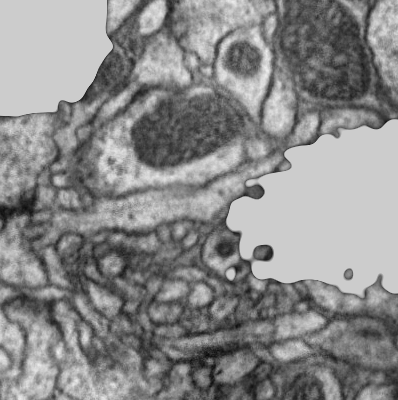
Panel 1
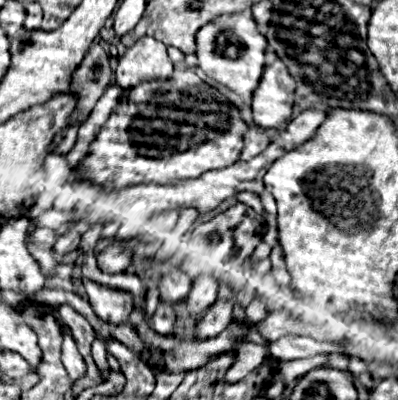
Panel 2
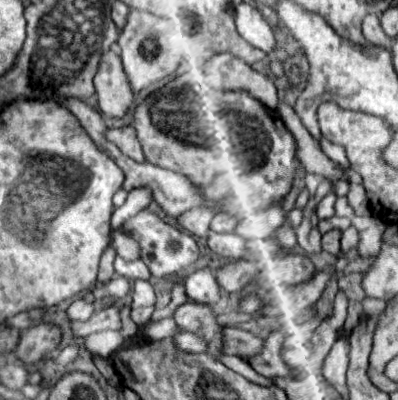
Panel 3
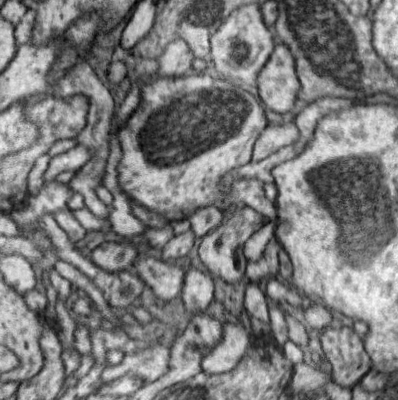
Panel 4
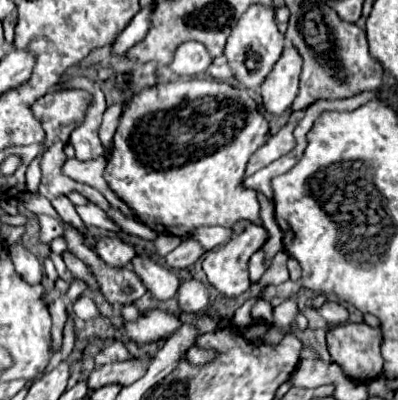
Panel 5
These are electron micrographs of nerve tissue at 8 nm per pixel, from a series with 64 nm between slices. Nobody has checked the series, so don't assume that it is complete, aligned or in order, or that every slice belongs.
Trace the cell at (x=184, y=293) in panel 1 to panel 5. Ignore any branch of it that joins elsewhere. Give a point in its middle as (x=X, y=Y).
(x=163, y=285)

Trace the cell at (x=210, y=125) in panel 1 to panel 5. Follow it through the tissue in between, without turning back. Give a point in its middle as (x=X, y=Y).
(x=180, y=167)

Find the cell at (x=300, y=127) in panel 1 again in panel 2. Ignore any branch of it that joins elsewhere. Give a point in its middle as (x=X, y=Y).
(x=138, y=203)

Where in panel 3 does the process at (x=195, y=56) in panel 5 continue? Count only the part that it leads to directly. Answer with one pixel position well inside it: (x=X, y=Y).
(x=227, y=73)

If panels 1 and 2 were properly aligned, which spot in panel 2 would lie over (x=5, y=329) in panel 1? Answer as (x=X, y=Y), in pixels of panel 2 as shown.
(x=15, y=333)

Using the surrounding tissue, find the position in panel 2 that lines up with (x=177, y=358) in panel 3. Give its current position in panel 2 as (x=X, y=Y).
(x=220, y=370)

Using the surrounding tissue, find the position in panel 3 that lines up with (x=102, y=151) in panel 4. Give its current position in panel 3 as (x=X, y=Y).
(x=306, y=156)

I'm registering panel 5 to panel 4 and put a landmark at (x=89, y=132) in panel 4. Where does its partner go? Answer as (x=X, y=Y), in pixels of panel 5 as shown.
(x=81, y=129)

